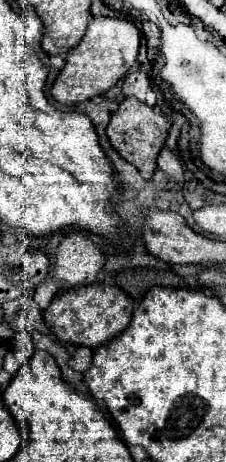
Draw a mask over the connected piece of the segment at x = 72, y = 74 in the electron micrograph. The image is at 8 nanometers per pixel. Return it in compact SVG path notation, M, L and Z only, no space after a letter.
M92 17L82 41L68 53L66 65L52 85L52 97L58 103L74 105L106 93L136 63L138 47L140 31L130 21L116 17Z

